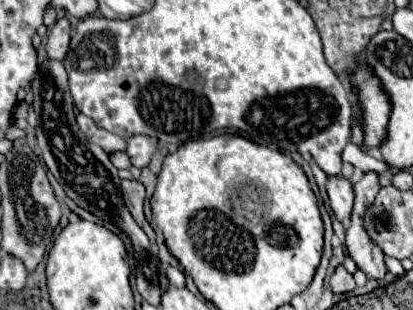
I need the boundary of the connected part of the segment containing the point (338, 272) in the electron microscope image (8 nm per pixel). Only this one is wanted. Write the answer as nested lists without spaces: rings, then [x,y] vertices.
[[[341,265],[341,267],[335,269],[335,273],[333,273],[331,281],[329,281],[329,287],[331,287],[333,293],[351,293],[357,285],[355,285],[353,277],[351,277],[351,275],[345,271],[345,267]]]

